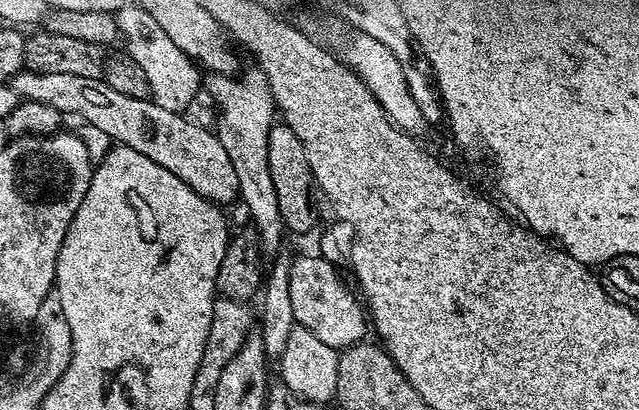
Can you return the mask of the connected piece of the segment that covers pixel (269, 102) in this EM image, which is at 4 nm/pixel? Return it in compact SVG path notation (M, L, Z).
M252 67L239 82L233 83L217 75L213 81L205 85L219 108L219 127L217 134L232 160L233 167L239 173L239 190L241 201L247 204L247 213L255 224L254 232L258 240L267 245L278 243L282 235L285 235L281 213L277 207L276 192L273 191L272 180L269 179L267 163L267 144L269 143L269 131L276 124L277 110L275 100L271 94L271 88L263 70Z

